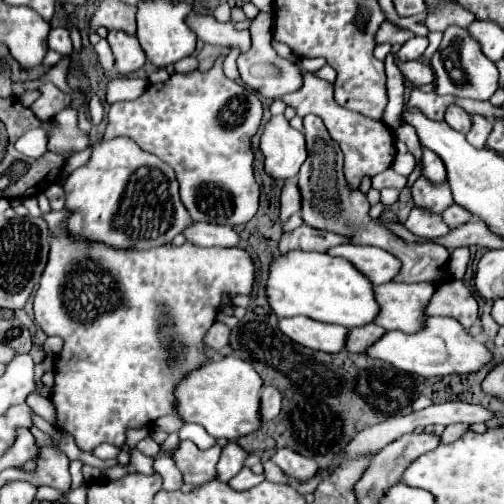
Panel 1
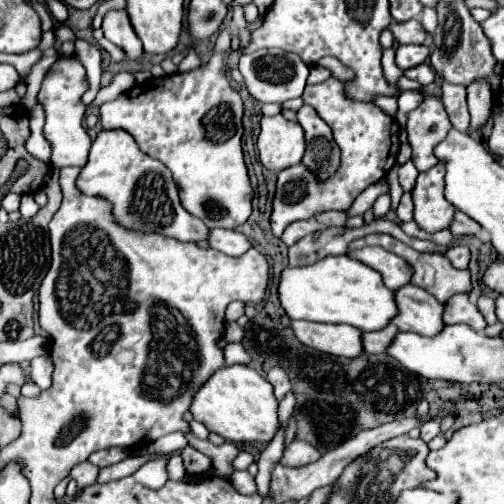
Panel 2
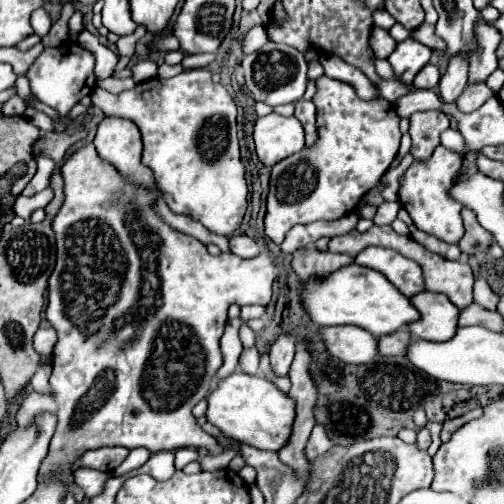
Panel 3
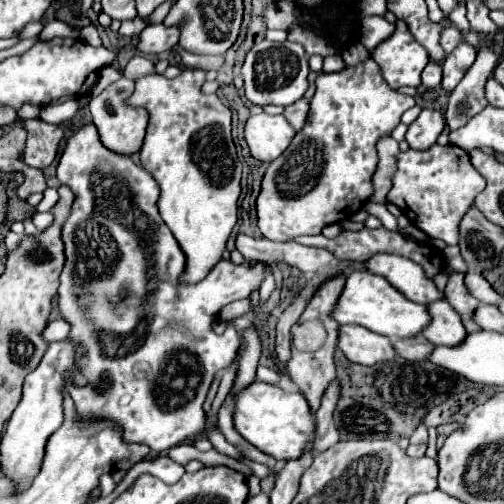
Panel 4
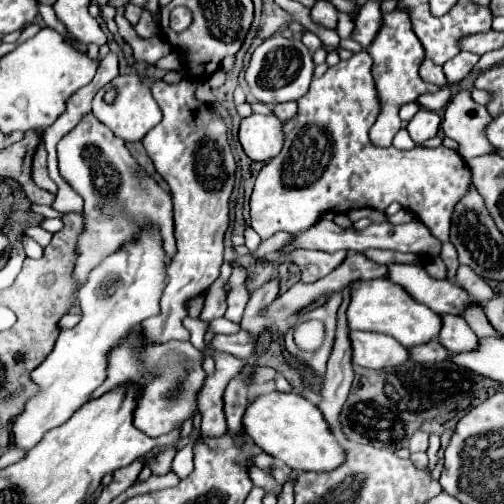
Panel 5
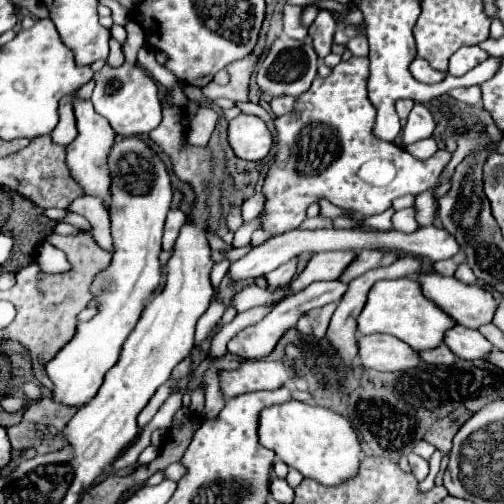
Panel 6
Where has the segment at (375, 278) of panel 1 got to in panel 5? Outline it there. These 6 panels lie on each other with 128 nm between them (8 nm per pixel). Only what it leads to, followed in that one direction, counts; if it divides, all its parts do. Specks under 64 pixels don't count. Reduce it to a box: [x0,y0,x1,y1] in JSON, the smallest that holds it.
[388,264,474,314]

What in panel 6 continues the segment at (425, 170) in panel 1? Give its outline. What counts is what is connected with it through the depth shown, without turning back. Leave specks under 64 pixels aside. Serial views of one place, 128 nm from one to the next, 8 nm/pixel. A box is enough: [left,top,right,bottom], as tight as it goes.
[402,104,436,144]

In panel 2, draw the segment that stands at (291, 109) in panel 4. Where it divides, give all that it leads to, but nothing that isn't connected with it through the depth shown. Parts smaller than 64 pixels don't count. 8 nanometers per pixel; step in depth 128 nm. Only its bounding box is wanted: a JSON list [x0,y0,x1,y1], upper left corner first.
[298,106,340,180]

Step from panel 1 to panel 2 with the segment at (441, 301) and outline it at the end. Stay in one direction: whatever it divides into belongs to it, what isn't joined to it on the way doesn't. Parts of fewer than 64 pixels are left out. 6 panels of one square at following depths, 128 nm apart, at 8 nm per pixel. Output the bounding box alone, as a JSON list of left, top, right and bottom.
[444,294,486,332]

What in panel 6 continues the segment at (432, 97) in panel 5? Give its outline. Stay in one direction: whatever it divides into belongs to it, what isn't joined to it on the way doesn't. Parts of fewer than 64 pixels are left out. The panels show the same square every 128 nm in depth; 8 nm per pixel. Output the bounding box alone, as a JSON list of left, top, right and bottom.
[448,85,482,106]

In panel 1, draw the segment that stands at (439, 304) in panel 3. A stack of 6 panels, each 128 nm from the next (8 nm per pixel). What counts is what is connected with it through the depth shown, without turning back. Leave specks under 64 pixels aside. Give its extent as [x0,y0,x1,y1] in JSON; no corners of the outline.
[374,284,436,332]

